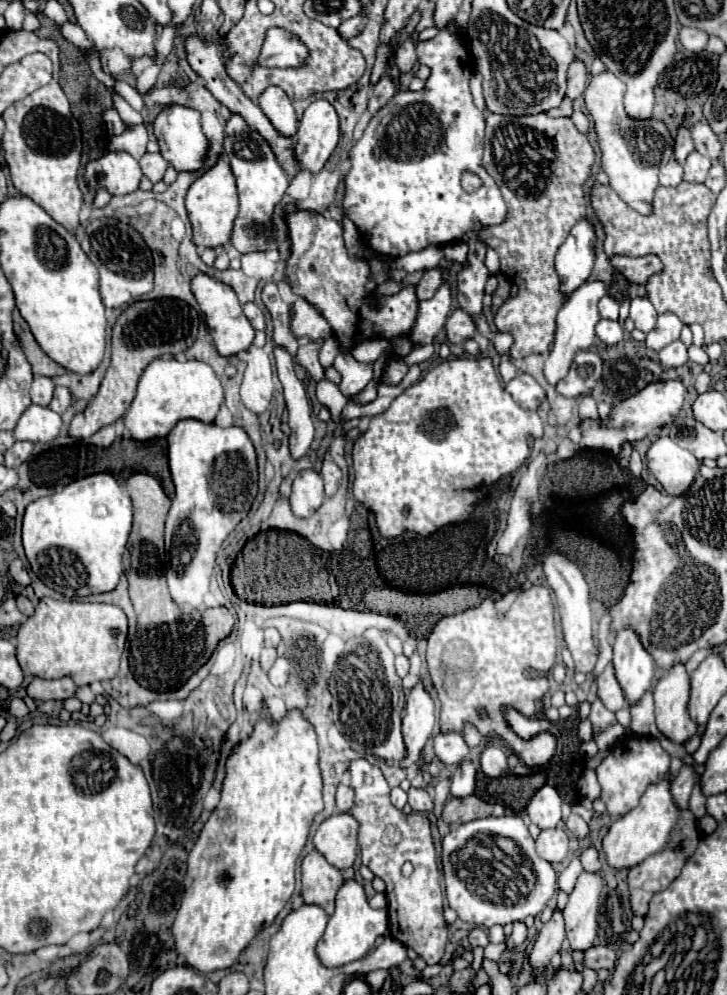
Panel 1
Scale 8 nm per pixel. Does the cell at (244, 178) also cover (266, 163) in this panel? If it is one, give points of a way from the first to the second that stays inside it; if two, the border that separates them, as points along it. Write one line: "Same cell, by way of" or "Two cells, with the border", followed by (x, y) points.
Same cell, by way of (254, 178), (265, 163)

